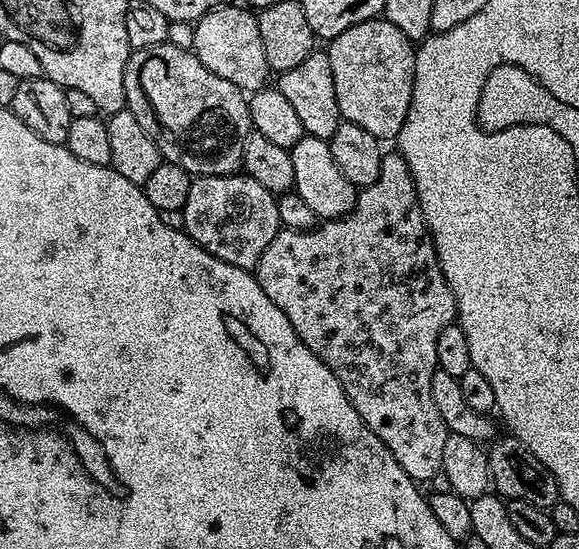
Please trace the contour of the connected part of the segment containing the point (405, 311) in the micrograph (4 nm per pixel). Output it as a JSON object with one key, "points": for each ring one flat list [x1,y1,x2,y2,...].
{"points":[[387,151,382,157,382,169,376,182,359,191,356,206,346,216,335,220,323,220,307,232,282,228,276,234,276,238,268,242,268,250,260,254,256,275,264,294,268,294,268,298,276,302,280,310,284,310,288,322,292,322,292,330,296,330,300,342,304,342,304,346,308,346,308,350,312,350,312,354,316,354,316,358,320,358,320,362,324,362,324,366,328,366,328,370,336,374,340,386,344,386,344,394,348,394,352,406,356,406,356,414,360,414,368,430,372,430,372,434,376,434,376,438,380,438,380,442,384,442,384,446,392,450,392,458,400,462,404,474,408,474,416,482,428,482,437,472,441,472,444,462,444,442,448,442,450,433,446,431,444,418,440,418,440,410,436,410,436,402,432,399,432,374,438,371,436,338,440,338,440,330,444,326,455,323,458,307,452,290,440,270,436,246,430,236,424,214,420,210,420,202,414,189,412,174,408,170,408,162,404,162,404,158,398,155,397,151]]}

